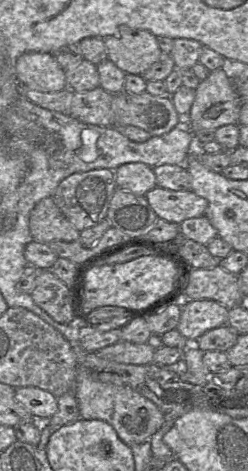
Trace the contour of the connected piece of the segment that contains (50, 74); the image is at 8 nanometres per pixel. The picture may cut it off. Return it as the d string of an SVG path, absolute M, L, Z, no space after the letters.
M24 53L17 59L16 74L21 88L41 92L67 89L65 72L51 53Z

